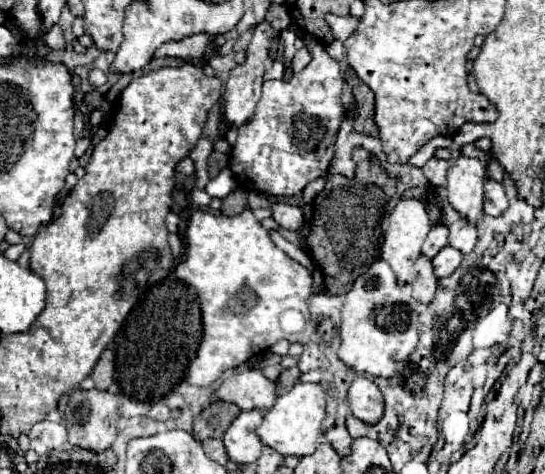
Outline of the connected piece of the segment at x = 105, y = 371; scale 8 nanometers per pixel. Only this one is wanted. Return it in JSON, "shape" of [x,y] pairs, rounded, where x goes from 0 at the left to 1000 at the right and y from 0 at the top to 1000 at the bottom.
{"shape":[[[191,738],[180,768],[169,781],[169,802],[172,802],[172,819],[176,823],[198,823],[209,806],[209,743],[206,738]]]}

